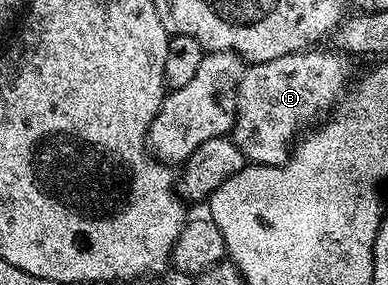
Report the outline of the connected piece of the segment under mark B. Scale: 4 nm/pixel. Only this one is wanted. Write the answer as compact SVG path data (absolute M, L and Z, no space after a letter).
M311 48L276 60L247 65L238 81L238 106L232 131L236 148L240 148L247 163L256 166L285 164L304 128L325 119L346 93L352 78L350 62L352 58L347 53L333 48L326 51Z

